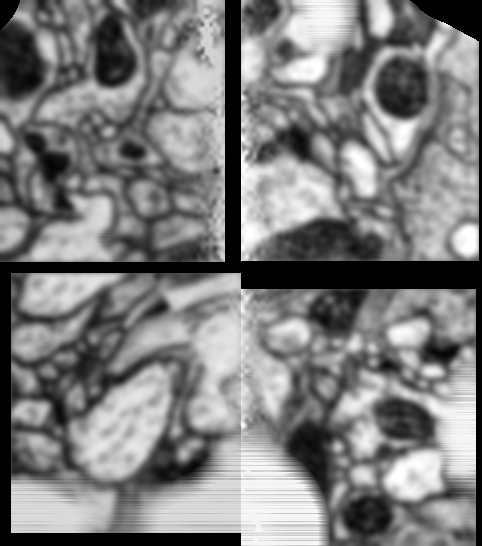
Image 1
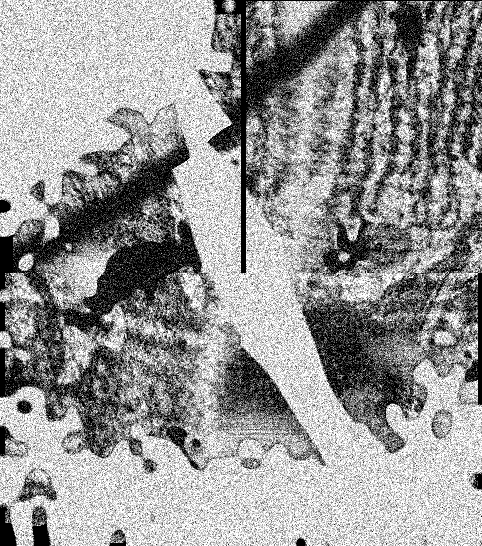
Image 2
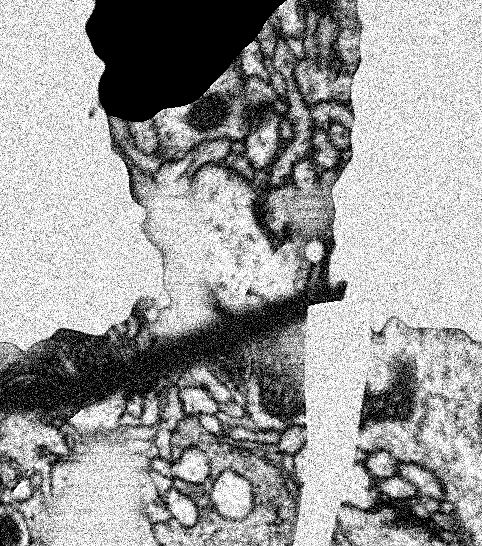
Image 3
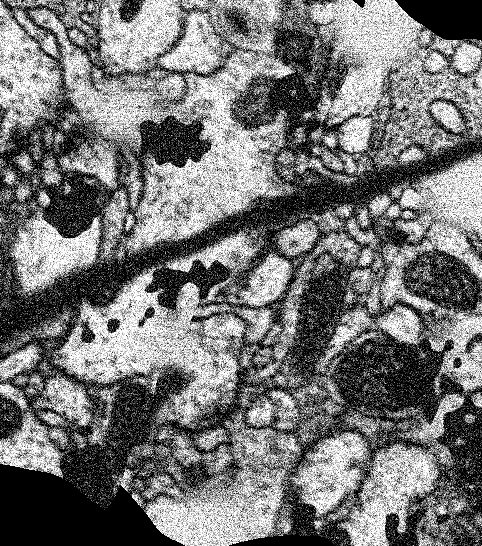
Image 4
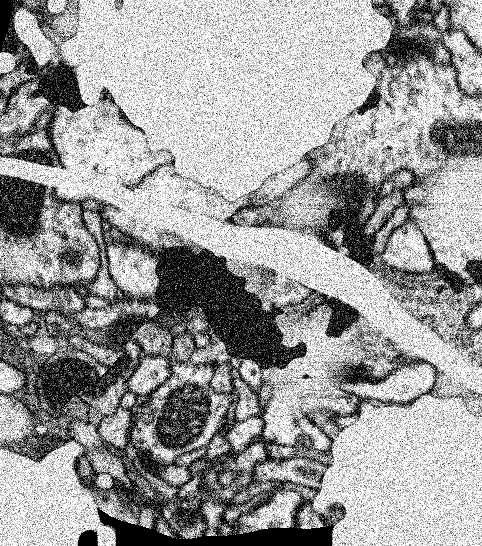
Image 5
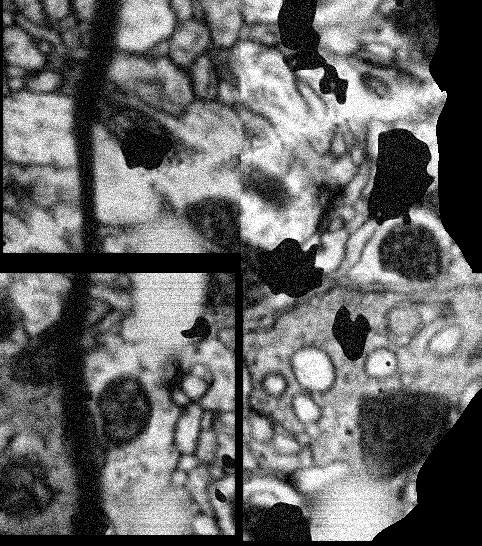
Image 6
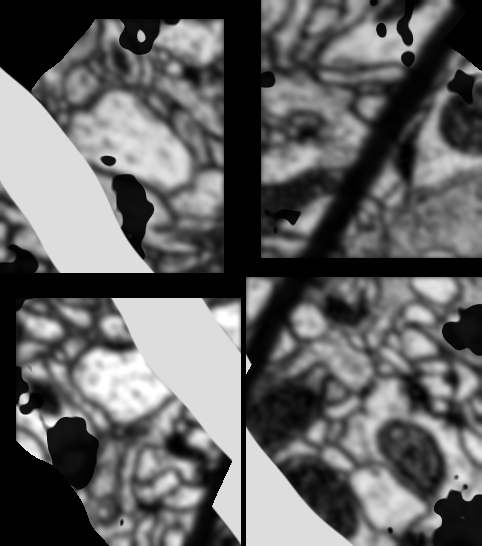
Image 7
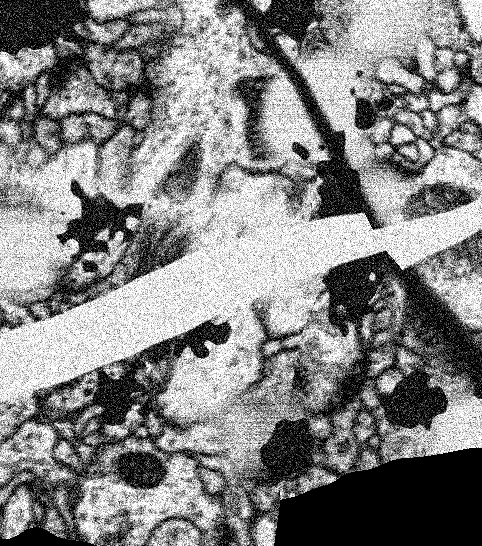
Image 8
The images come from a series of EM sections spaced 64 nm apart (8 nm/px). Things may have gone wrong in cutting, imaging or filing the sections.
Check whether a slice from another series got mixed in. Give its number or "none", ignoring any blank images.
2

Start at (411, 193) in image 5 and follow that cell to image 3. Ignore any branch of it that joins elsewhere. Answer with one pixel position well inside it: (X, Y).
(381, 464)

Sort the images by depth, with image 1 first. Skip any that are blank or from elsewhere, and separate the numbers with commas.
1, 6, 7, 3, 8, 4, 5

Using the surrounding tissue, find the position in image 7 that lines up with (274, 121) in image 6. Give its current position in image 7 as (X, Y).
(324, 115)

